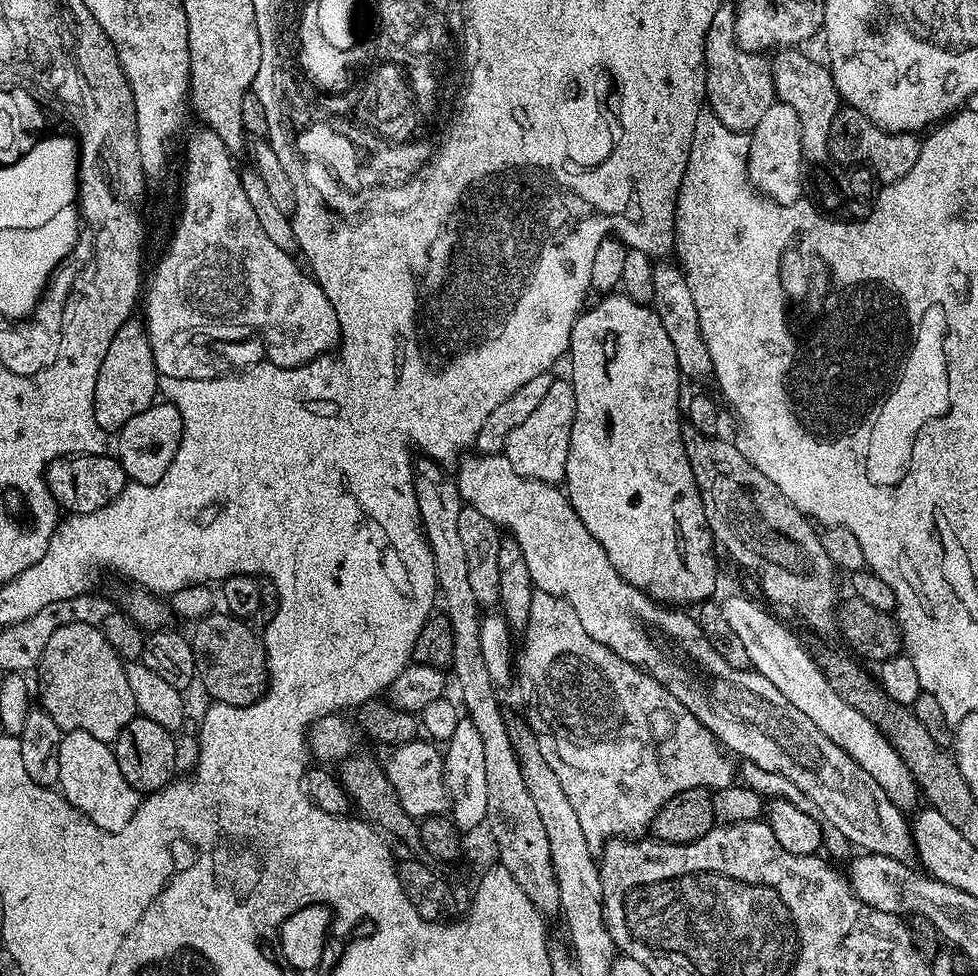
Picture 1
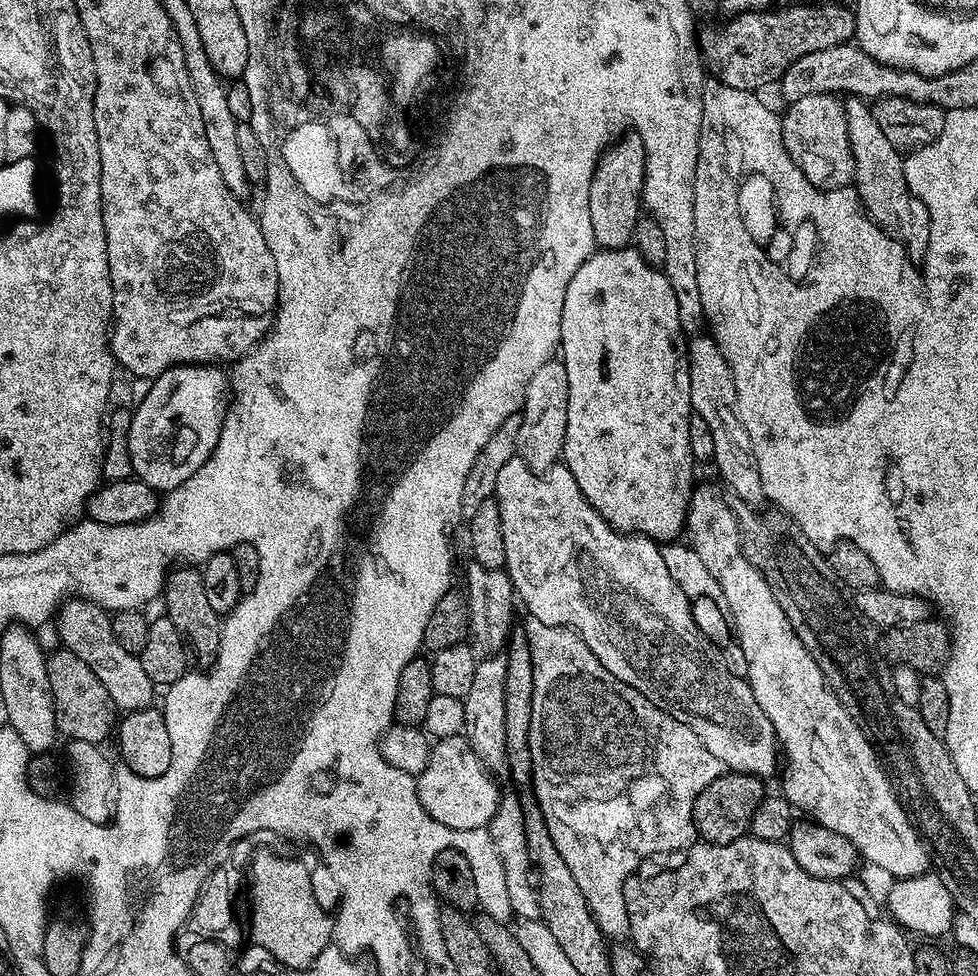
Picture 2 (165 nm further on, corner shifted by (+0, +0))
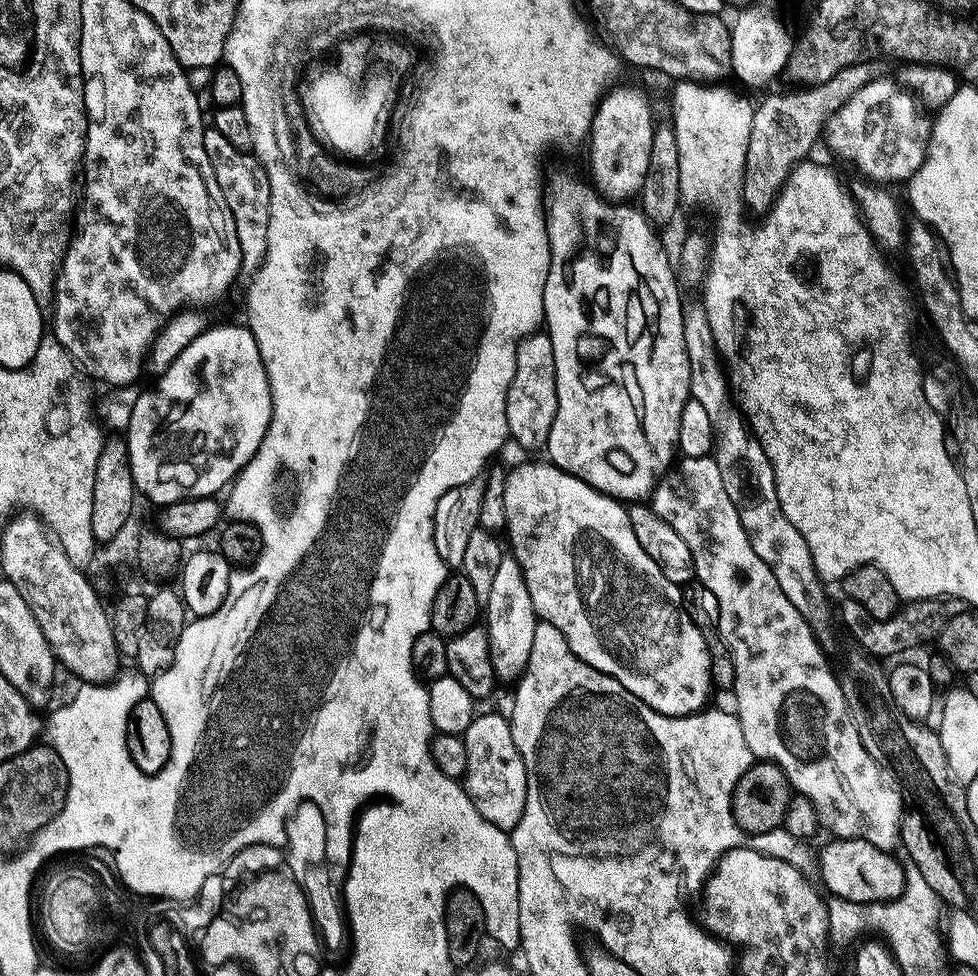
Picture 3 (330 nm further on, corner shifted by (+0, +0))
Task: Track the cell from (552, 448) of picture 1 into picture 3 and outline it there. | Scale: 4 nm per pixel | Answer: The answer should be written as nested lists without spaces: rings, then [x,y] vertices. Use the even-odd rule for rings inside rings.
[[[537,330],[516,347],[516,369],[506,394],[506,422],[511,440],[534,454],[543,449],[550,438],[550,426],[554,426],[554,414],[558,410],[558,386],[554,368],[554,342],[547,331]]]

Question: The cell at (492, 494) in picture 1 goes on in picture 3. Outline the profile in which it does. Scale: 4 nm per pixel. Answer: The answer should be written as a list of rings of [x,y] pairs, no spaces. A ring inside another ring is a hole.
[[[551,462],[543,463],[522,463],[513,467],[504,477],[506,482],[506,494],[504,495],[506,498],[506,522],[504,527],[506,537],[508,536],[509,542],[512,543],[510,554],[520,563],[520,569],[524,572],[526,590],[530,590],[530,602],[534,602],[537,617],[550,622],[550,626],[556,627],[557,630],[562,630],[562,638],[566,638],[570,650],[578,658],[582,658],[582,662],[594,666],[594,670],[602,670],[602,674],[610,674],[610,678],[614,678],[618,682],[622,682],[622,686],[626,686],[626,690],[630,690],[630,694],[634,694],[634,698],[646,702],[646,706],[650,706],[654,711],[667,716],[691,716],[692,713],[701,711],[707,705],[704,703],[707,702],[708,695],[714,692],[712,659],[708,653],[704,636],[690,618],[686,607],[686,596],[680,593],[683,592],[681,585],[670,582],[670,578],[666,578],[666,574],[662,574],[658,562],[654,562],[654,558],[650,558],[650,554],[646,554],[646,550],[642,550],[638,537],[635,536],[632,529],[628,508],[621,501],[594,490],[586,482],[574,478],[569,472],[563,472],[561,468]]]

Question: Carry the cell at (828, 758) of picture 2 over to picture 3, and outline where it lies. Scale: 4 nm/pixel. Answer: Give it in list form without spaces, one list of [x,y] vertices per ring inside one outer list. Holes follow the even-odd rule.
[[[712,456],[683,457],[660,477],[652,491],[650,507],[662,522],[670,522],[670,526],[678,530],[682,542],[690,546],[695,579],[701,580],[705,590],[716,599],[714,611],[720,636],[734,662],[734,686],[731,689],[736,695],[734,714],[740,719],[742,734],[748,736],[746,746],[750,746],[753,757],[760,762],[778,765],[792,785],[793,793],[810,798],[816,817],[832,824],[833,837],[839,832],[848,832],[845,840],[865,840],[883,852],[892,852],[900,844],[902,797],[891,783],[888,785],[884,781],[885,769],[881,761],[875,760],[866,746],[862,746],[862,738],[858,738],[839,679],[820,649],[821,641],[806,618],[794,610],[790,598],[782,594],[782,586],[778,586],[770,566],[754,554],[754,546],[750,546],[750,538],[746,538],[746,530],[742,530],[738,509],[726,495],[726,486],[722,486],[718,462]]]

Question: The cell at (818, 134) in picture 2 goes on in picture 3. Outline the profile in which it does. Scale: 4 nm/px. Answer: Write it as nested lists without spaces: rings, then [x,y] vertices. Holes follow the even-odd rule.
[[[881,78],[879,80],[872,80],[866,86],[862,86],[850,99],[848,99],[842,107],[833,112],[831,116],[828,117],[822,131],[823,143],[828,143],[828,148],[837,156],[840,160],[845,160],[848,164],[853,164],[858,171],[861,172],[863,179],[868,182],[875,182],[880,186],[893,186],[899,180],[904,180],[904,182],[911,181],[912,175],[918,170],[918,166],[922,166],[922,162],[926,158],[926,150],[928,149],[928,134],[930,131],[930,120],[929,117],[920,116],[922,113],[921,107],[918,105],[918,101],[911,92],[900,87],[896,83],[895,79],[892,78]]]

